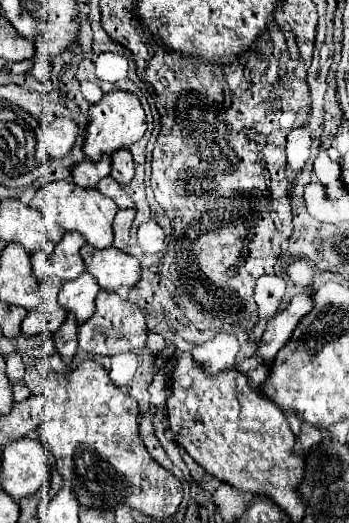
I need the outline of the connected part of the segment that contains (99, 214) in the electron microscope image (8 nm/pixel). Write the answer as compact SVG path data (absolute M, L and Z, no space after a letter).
M52 181L36 191L30 205L42 213L46 236L52 245L55 244L54 249L61 241L64 231L82 233L84 239L98 249L112 245L112 219L118 211L118 205L112 199L104 197L98 189L84 189L72 181Z

